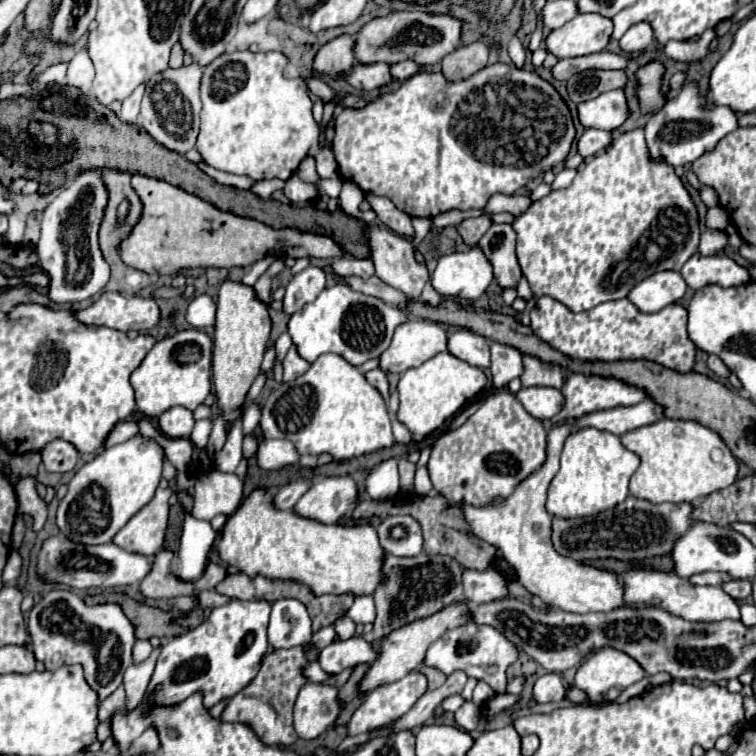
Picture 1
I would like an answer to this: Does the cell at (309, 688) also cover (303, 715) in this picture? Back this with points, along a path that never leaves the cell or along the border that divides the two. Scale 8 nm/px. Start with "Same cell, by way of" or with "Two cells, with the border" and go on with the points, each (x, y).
Same cell, by way of (308, 715)

